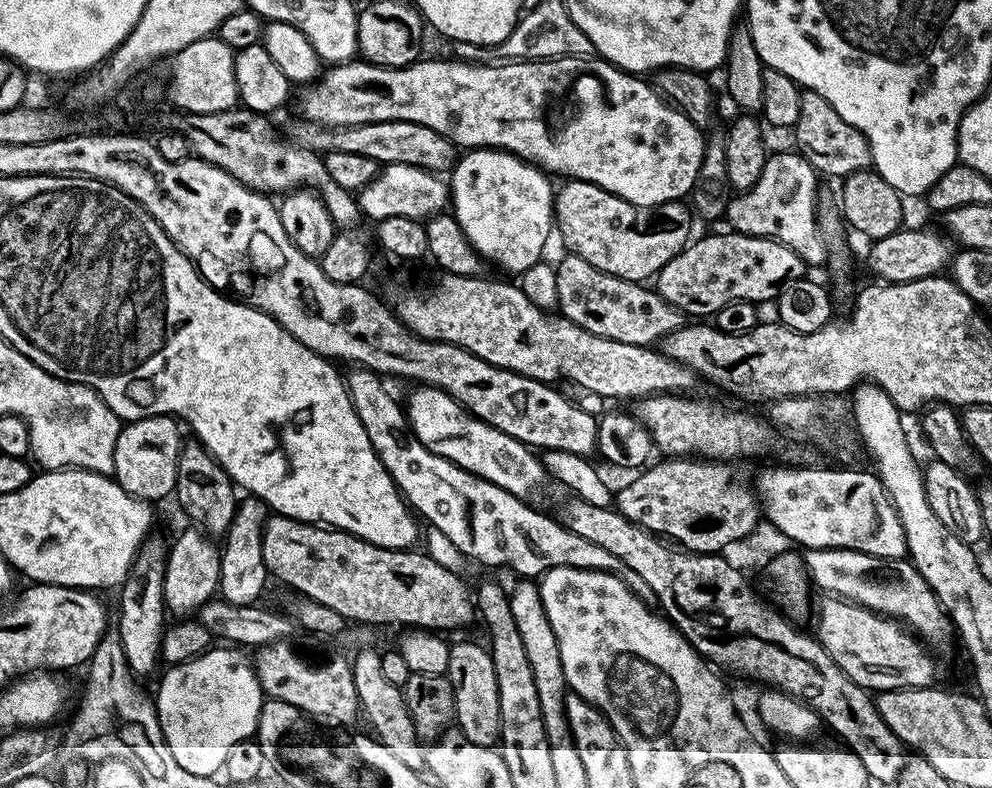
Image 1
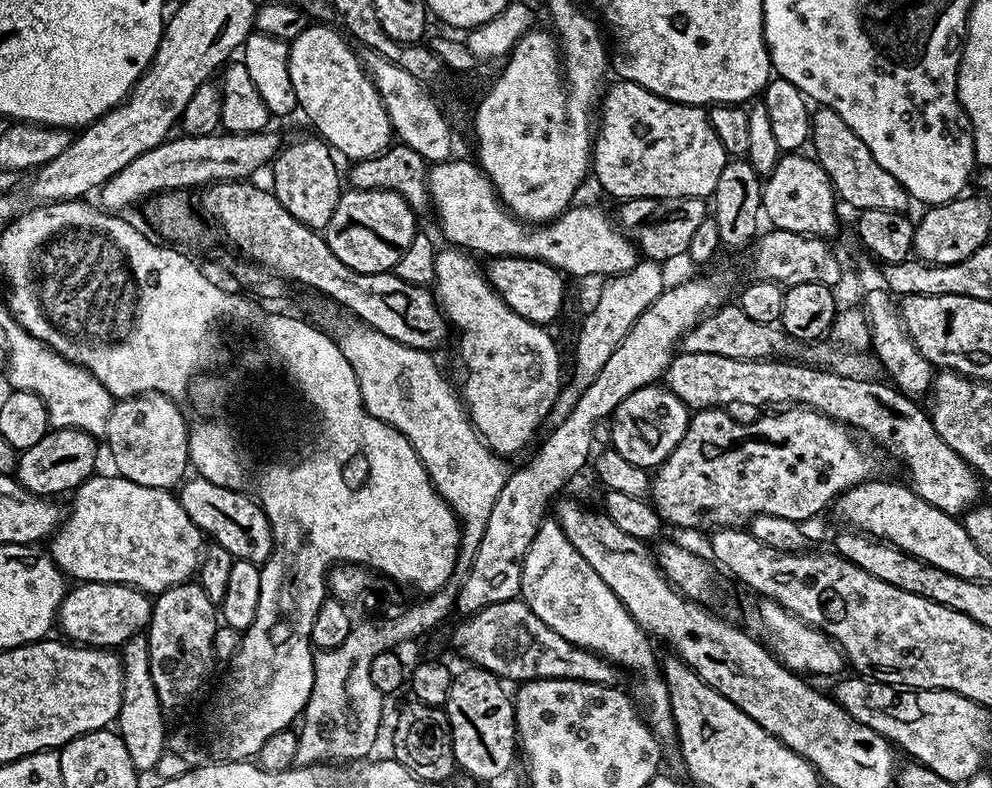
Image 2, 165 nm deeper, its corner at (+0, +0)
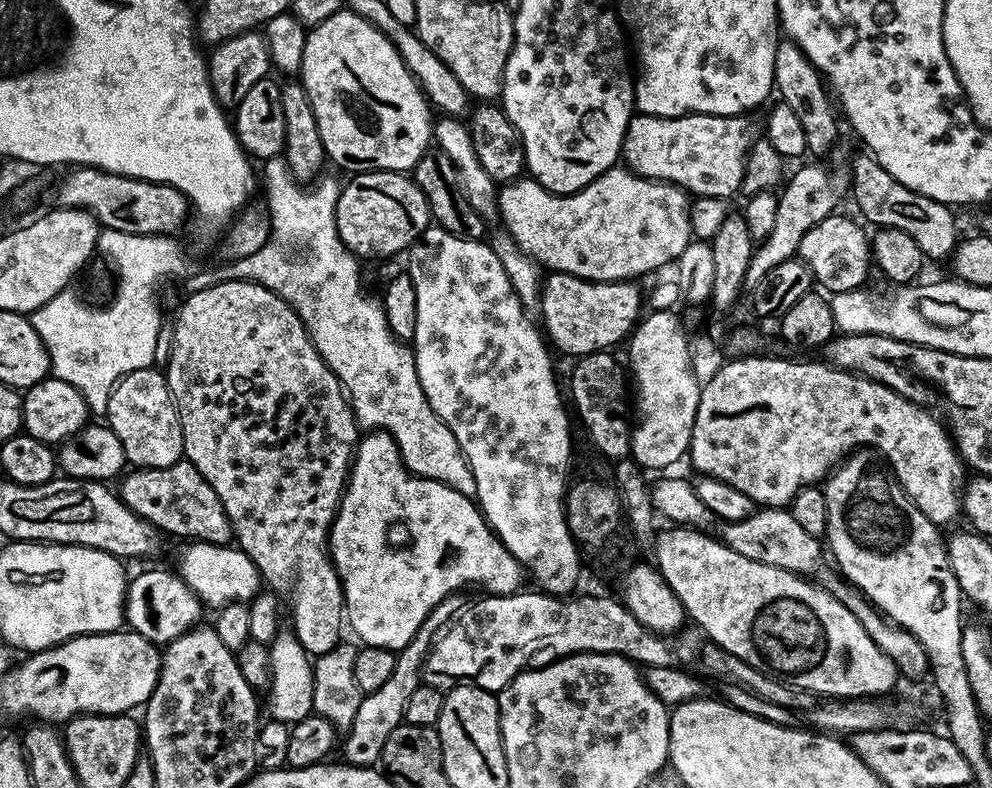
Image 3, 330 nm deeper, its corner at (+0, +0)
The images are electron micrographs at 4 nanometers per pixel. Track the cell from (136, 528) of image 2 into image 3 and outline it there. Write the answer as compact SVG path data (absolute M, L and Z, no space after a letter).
M189 543L189 548L180 556L178 574L190 586L190 590L200 599L201 605L219 610L235 600L251 602L257 592L261 591L261 569L242 551L239 546L223 544Z

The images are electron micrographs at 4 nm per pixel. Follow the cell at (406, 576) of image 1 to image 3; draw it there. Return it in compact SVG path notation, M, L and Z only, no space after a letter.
M181 458L174 466L129 471L119 484L118 495L122 503L160 529L161 533L192 536L188 538L205 544L227 545L233 539L232 523L218 494L214 494L214 486L210 486L210 482L198 474L187 458Z

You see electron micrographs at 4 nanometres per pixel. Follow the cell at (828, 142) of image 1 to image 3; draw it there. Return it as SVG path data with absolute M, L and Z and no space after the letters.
M871 154L856 156L852 160L852 180L850 176L850 196L856 199L856 208L865 216L869 225L894 230L906 230L918 242L929 261L951 257L956 249L956 220L952 217L953 209L949 205L926 198L895 180Z

